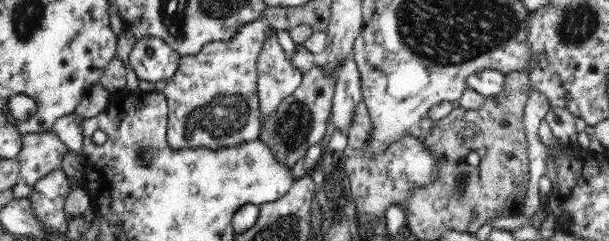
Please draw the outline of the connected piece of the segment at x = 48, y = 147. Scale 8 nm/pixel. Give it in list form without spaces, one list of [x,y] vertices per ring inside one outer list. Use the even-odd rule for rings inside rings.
[[[50,130],[23,134],[22,149],[17,158],[19,177],[29,186],[34,186],[38,180],[61,167],[64,153],[68,150],[68,146]]]

